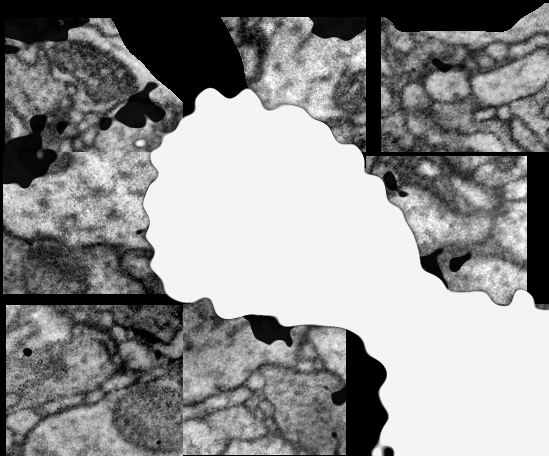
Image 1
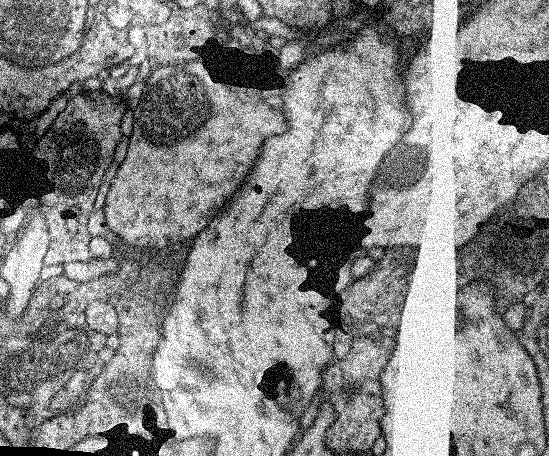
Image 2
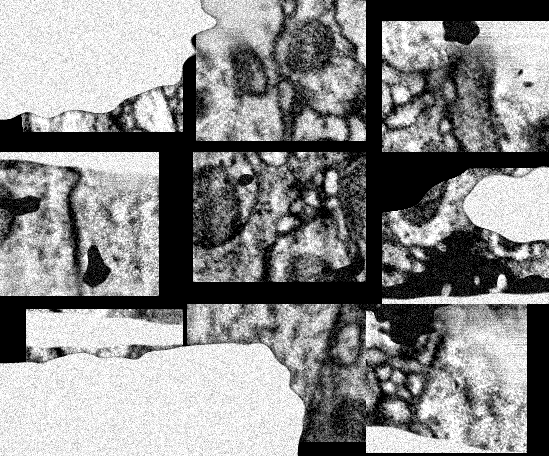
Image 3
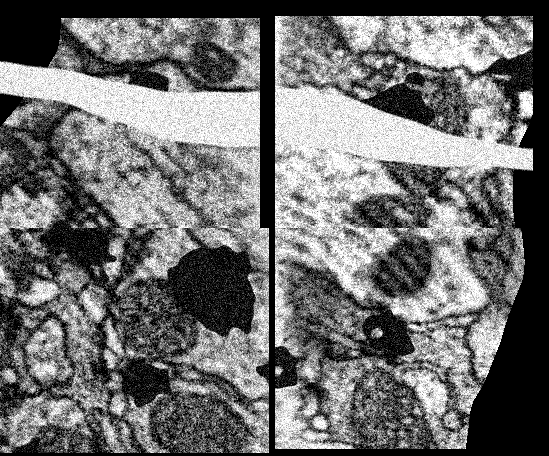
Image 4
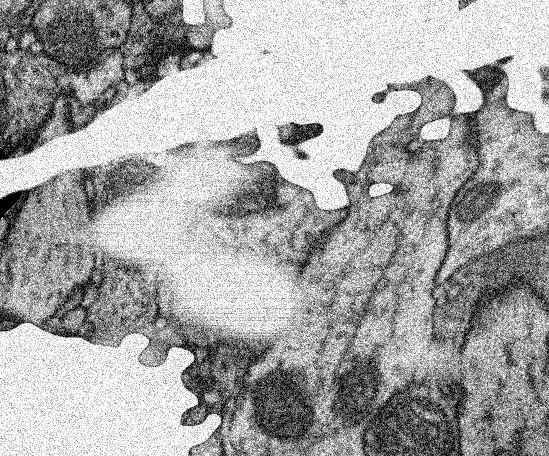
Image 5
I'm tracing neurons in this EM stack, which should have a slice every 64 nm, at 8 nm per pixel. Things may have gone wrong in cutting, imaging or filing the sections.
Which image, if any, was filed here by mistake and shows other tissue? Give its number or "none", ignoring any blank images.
none

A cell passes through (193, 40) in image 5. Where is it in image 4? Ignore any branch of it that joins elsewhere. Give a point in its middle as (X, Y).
(94, 299)

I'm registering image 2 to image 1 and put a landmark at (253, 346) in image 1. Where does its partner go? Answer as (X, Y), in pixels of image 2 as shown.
(307, 296)

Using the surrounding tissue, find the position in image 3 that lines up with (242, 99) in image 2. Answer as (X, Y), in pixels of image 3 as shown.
(31, 168)

